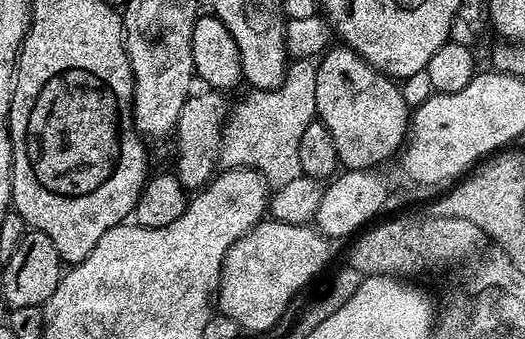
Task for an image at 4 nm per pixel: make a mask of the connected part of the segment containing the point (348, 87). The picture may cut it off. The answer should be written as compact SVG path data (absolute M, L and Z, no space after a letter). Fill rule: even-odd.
M344 46L330 47L320 57L321 65L317 68L317 77L313 80L313 104L317 107L316 115L331 130L335 138L337 159L346 169L376 169L377 164L389 160L400 153L409 134L411 107L404 100L404 94L396 79L384 76L378 68L372 68L358 52Z

